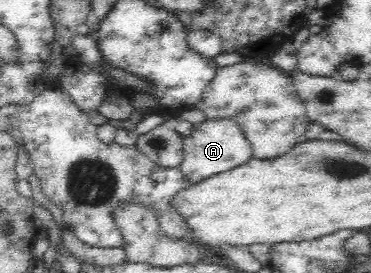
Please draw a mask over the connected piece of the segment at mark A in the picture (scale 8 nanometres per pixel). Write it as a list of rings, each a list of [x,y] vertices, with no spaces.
[[[231,119],[209,120],[197,124],[189,136],[184,137],[183,160],[179,170],[190,185],[198,184],[210,176],[227,172],[251,160],[252,148],[239,124]]]

